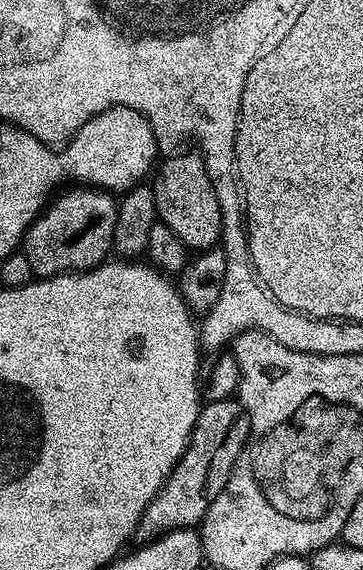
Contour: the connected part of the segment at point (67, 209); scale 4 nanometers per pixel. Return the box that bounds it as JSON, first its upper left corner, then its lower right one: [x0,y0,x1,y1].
[22,190,117,277]

